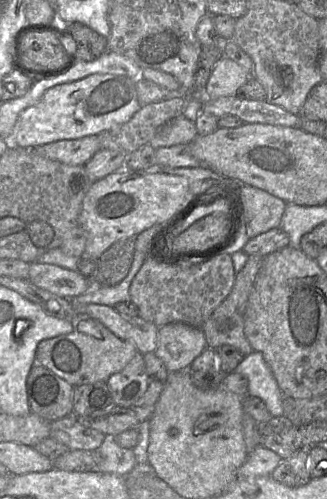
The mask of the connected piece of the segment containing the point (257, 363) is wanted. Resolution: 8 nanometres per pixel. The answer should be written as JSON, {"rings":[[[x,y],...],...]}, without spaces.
{"rings":[[[253,351],[251,354],[244,356],[235,371],[248,380],[248,395],[261,399],[271,417],[284,416],[283,394],[261,353]]]}

